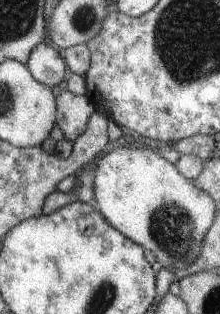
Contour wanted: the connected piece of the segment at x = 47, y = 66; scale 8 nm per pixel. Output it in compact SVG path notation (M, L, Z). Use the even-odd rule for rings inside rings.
M41 42L27 60L29 73L44 86L52 88L63 80L65 64L52 46Z

